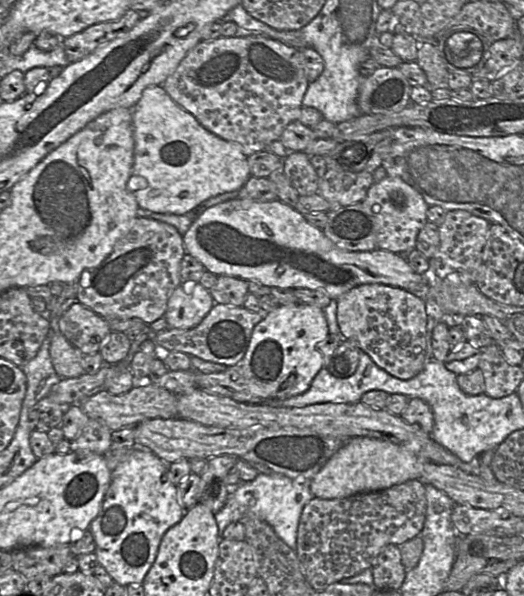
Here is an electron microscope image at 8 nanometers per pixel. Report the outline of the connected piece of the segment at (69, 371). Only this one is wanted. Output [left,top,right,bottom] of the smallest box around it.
[50,332,85,379]

